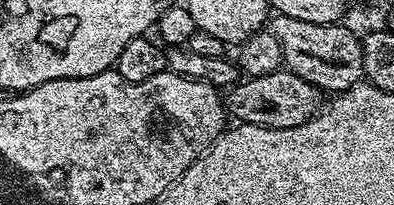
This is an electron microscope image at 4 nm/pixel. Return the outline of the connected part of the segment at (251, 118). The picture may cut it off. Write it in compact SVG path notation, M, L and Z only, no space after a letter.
M280 69L261 77L247 77L236 83L226 92L225 110L232 120L243 125L293 129L319 114L321 110L319 98L321 98L319 88L289 70Z

